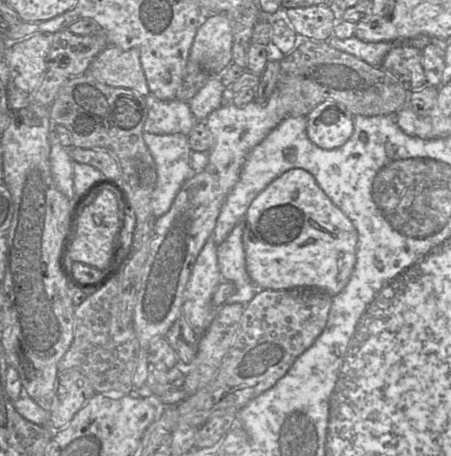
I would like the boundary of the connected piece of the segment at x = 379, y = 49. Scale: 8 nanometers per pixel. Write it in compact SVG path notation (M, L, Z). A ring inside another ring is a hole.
M332 36L328 42L333 48L362 59L373 67L381 67L387 53L402 44L402 42L369 43L355 36L347 39Z

